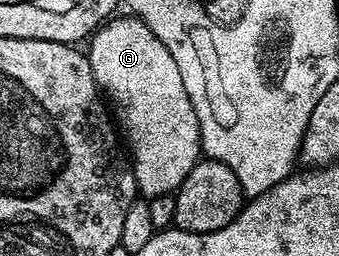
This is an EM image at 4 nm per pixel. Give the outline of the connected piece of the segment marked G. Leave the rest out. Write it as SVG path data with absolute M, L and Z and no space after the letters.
M119 18L108 19L90 38L89 58L95 84L106 94L107 91L111 94L111 103L115 106L113 115L131 158L138 194L143 197L170 195L178 191L185 177L189 177L201 158L201 133L197 113L189 101L189 93L185 93L185 84L181 81L181 72L177 70L177 61L173 61L173 53L169 53L169 49L161 45L153 29L142 19Z

